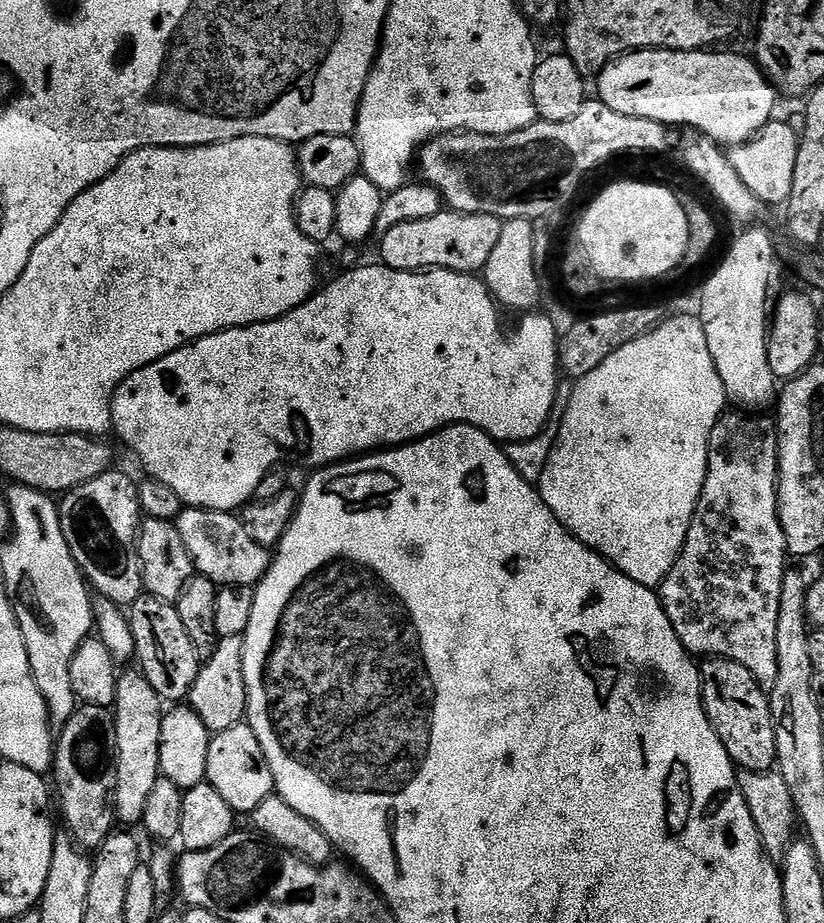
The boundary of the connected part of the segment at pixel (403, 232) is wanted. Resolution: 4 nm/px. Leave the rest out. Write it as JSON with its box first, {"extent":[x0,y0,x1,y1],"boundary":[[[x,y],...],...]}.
{"extent":[379,210,502,273],"boundary":[[[445,210],[434,218],[402,222],[379,237],[380,256],[384,267],[403,272],[422,272],[445,268],[451,272],[479,273],[490,258],[490,250],[498,243],[502,221],[490,214],[466,214]]]}

